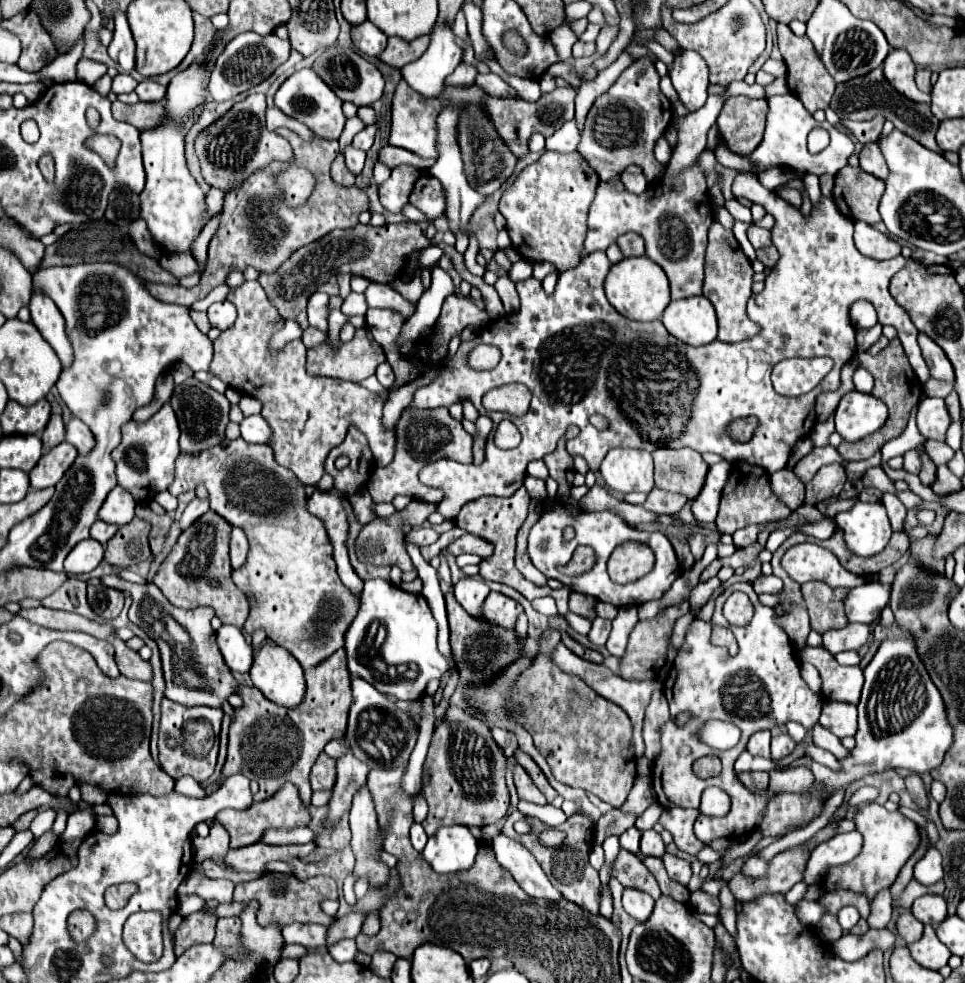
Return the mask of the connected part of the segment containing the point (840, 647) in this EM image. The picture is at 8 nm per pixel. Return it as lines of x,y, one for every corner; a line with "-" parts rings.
851,625
845,629
827,631
823,635
823,647
829,653
841,653
841,651
859,651
865,643
869,643
871,637
871,625

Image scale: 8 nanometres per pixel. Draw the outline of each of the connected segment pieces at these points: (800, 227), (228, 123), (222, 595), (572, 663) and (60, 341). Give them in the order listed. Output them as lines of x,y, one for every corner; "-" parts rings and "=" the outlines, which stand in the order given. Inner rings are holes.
739,173
733,183
733,195
747,197
753,203
759,203
775,217
775,227
771,229
773,233
773,245
781,253
779,263
771,269
771,273
765,279
765,289
759,295
751,295
747,301
747,315
751,321
759,325
759,335
739,341
739,343
723,343
719,339
701,345
701,347
691,347
685,345
683,341
675,339
667,329
663,327
661,321
651,321
651,323
639,323
631,321
623,315
619,315
607,301
605,291
603,291
603,281
605,275
611,269
611,263
605,255
605,251
595,251
587,255
575,269
565,271
558,276
557,287
553,295
547,295
542,287
542,283
533,276
525,281
516,283
516,290
520,298
519,313
515,315
505,315
489,325
485,325
473,341
461,343
459,351
451,357
447,355
443,359
443,367
439,369
439,377
427,385
417,389
413,405
419,409
433,409
433,407
449,407
457,399
465,401
469,399
479,415
489,415
493,421
493,429
487,437
487,447
485,447
485,461
477,465
461,465
457,461
428,462
419,473
419,480
429,487
443,489
443,501
437,503
437,513
441,513
447,521
453,521
459,513
459,509
475,501
483,495
511,495
515,493
525,479
527,463
533,459
543,459
547,453
553,453
557,447
557,441
563,437
569,425
577,425
581,433
567,441
567,453
573,457
583,457
589,465
591,471
597,471
603,457
615,449
615,447
627,447
627,449
645,449
645,451
655,451
659,447
691,447
699,453
711,451
723,457
729,463
735,461
747,461
753,465
763,467
767,473
771,471
781,471
787,467
787,459
791,453
791,447
797,439
805,437
809,429
815,425
815,397
823,391
837,391
841,385
841,367
855,357
855,327
851,325
849,319
849,307
857,299
867,299
875,307
878,322
881,325
893,325
899,333
899,339
905,347
905,353
909,357
909,363
917,375
917,379
929,379
929,369
921,357
921,349
917,345
917,329
911,323
909,315
895,303
895,299
889,295
889,281
891,277
905,265
905,259
899,255
891,261
873,261
865,255
861,255
855,245
853,245
853,221
849,221
841,211
837,209
835,201
831,197
821,199
821,207
811,211
811,217
803,217
799,209
791,207
787,201
783,201
779,195
773,191
765,189
757,175
753,173
-
487,343
495,345
501,349
501,361
497,367
489,371
475,371
467,365
467,357
473,351
473,347
-
663,351
675,351
679,355
679,363
683,367
691,367
695,371
695,385
691,387
663,387
659,381
647,379
647,375
659,375
663,371
663,363
667,359
659,359
-
787,357
829,357
833,359
833,369
821,379
821,383
809,393
801,397
783,397
775,393
771,385
771,369
775,363
787,359
-
507,383
523,383
529,387
533,399
529,411
515,421
519,433
521,433
521,445
517,449
497,449
493,443
493,433
497,425
505,419
505,413
501,411
485,411
481,405
481,397
501,385
-
601,413
609,419
609,429
597,431
589,423
589,415
-
755,415
759,419
759,427
749,443
737,443
727,437
727,425
735,419
=
255,93
247,99
239,101
227,115
215,121
207,131
203,131
195,143
197,157
201,159
201,173
211,187
219,187
223,191
231,191
243,179
247,179
253,171
265,167
267,163
279,159
289,161
293,157
289,141
271,133
265,127
265,95
=
207,511
199,517
187,531
183,531
173,545
171,553
161,563
159,571
153,577
153,583
161,589
161,593
181,609
195,609
199,605
211,607
221,623
231,623
243,627
249,615
247,595
235,587
231,581
231,563
229,563
229,535
231,525
215,515
215,511
=
557,645
555,651
551,653
551,661
557,665
557,667
563,667
565,673
571,673
571,675
577,675
581,677
593,691
597,691
601,697
617,703
631,719
633,723
633,737
631,737
631,753
637,757
643,757
645,753
645,745
643,745
643,737
641,737
641,729
643,729
643,715
645,715
645,709
649,705
649,699
653,695
655,689
659,689
659,683
657,681
637,681
637,679
623,679
619,675
615,675
613,671
609,671
605,665
595,665
595,663
589,663
589,661
583,661
579,659
573,651
569,651
565,645
=
33,295
31,303
31,321
39,329
39,333
45,337
45,341
55,349
57,357
63,363
63,369
67,369
73,363
73,347
65,333
65,319
57,305
45,297
45,295

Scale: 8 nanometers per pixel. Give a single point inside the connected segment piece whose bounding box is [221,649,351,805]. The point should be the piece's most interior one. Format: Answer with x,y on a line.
271,744

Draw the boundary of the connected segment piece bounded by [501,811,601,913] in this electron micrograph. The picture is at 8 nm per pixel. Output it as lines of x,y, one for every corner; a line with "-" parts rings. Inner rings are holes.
513,811
513,813
507,817
507,821
505,821
501,833
507,835
507,837
511,837
511,839
515,839
515,841
519,841
519,843
523,843
523,845
535,855
537,863
543,867
543,871
545,871
545,875
549,877
549,881
565,895
567,901
571,901
571,903
575,903
575,905
579,905
579,907
583,907
583,909
587,909
587,911
591,911
591,913
599,913
601,883
595,881
595,879
597,879
597,873
595,873
593,867
589,865
589,851
591,851
591,843
593,843
593,821
591,821
589,817
585,817
585,815
581,815
581,813
569,817
563,825
557,827
559,831
565,831
565,833
567,833
565,843
563,843
561,847
549,849
549,847
543,847
543,845
537,841
537,835
545,829
545,823
541,823
539,819
533,819
533,817
525,817
525,821
529,821
533,829
531,829
529,833
525,833
525,835
519,835
519,833
515,833
515,829
513,829
513,823
519,821
519,819
521,819
521,813
519,813
519,811

